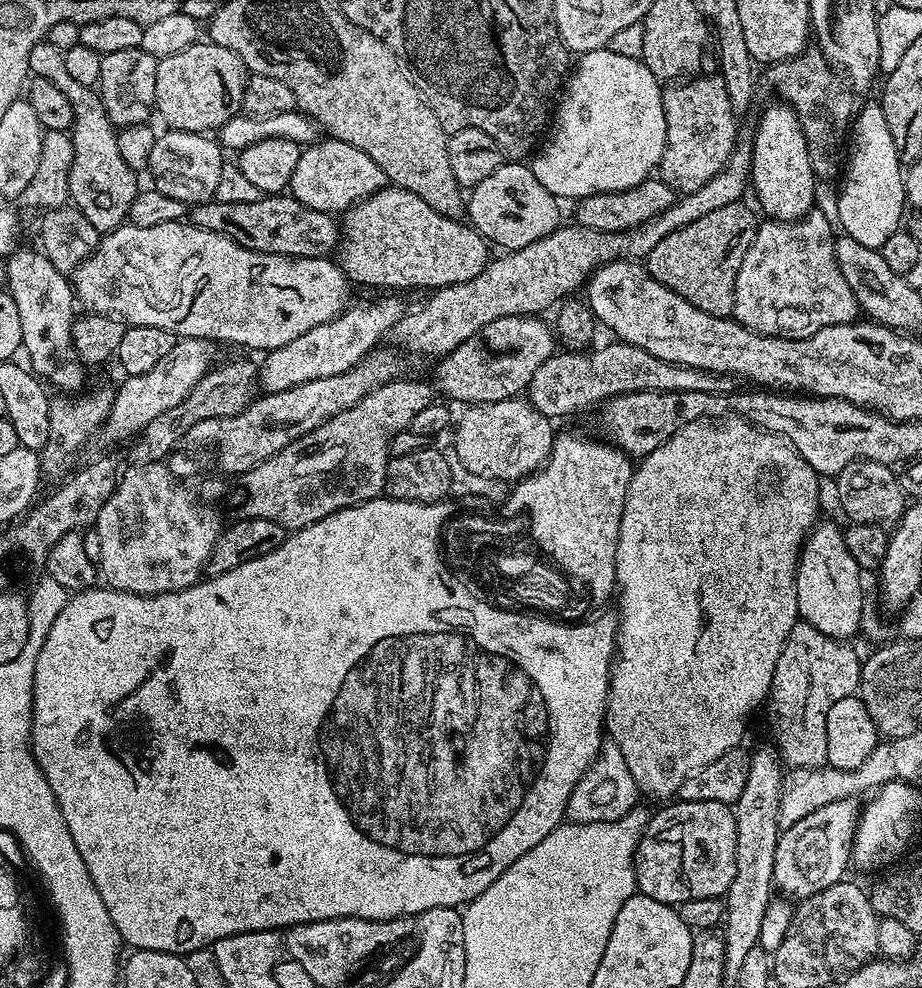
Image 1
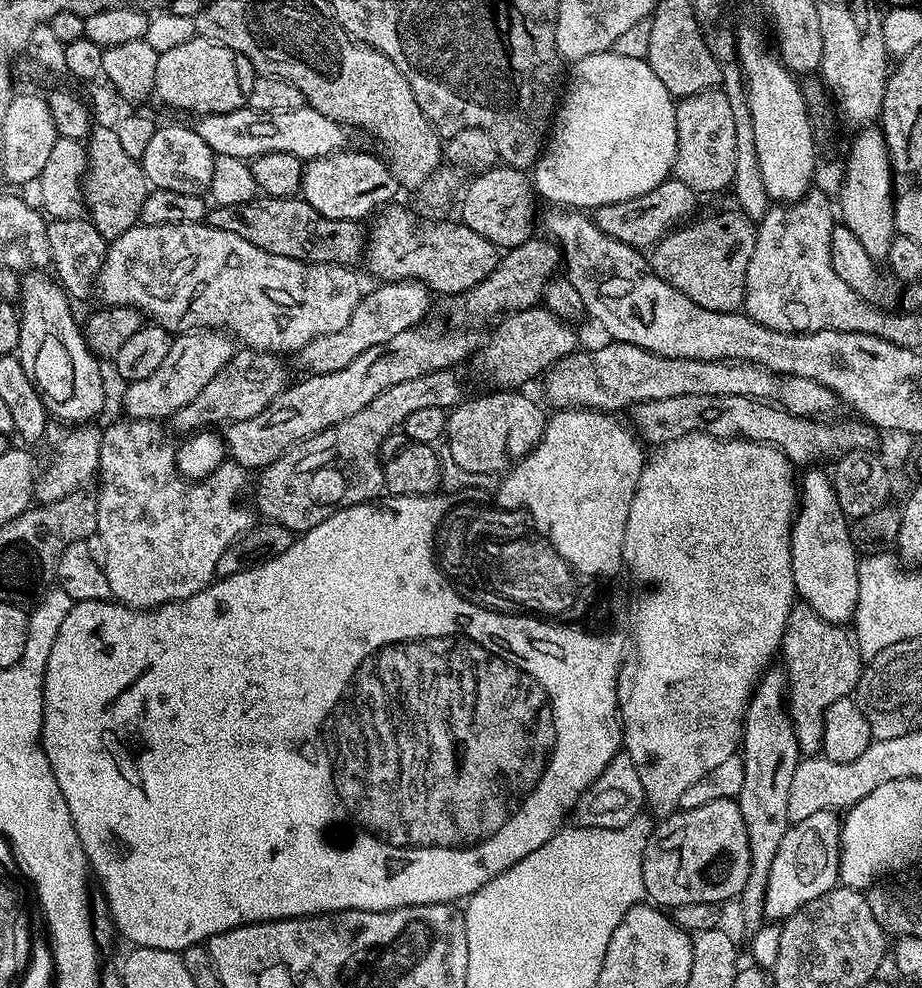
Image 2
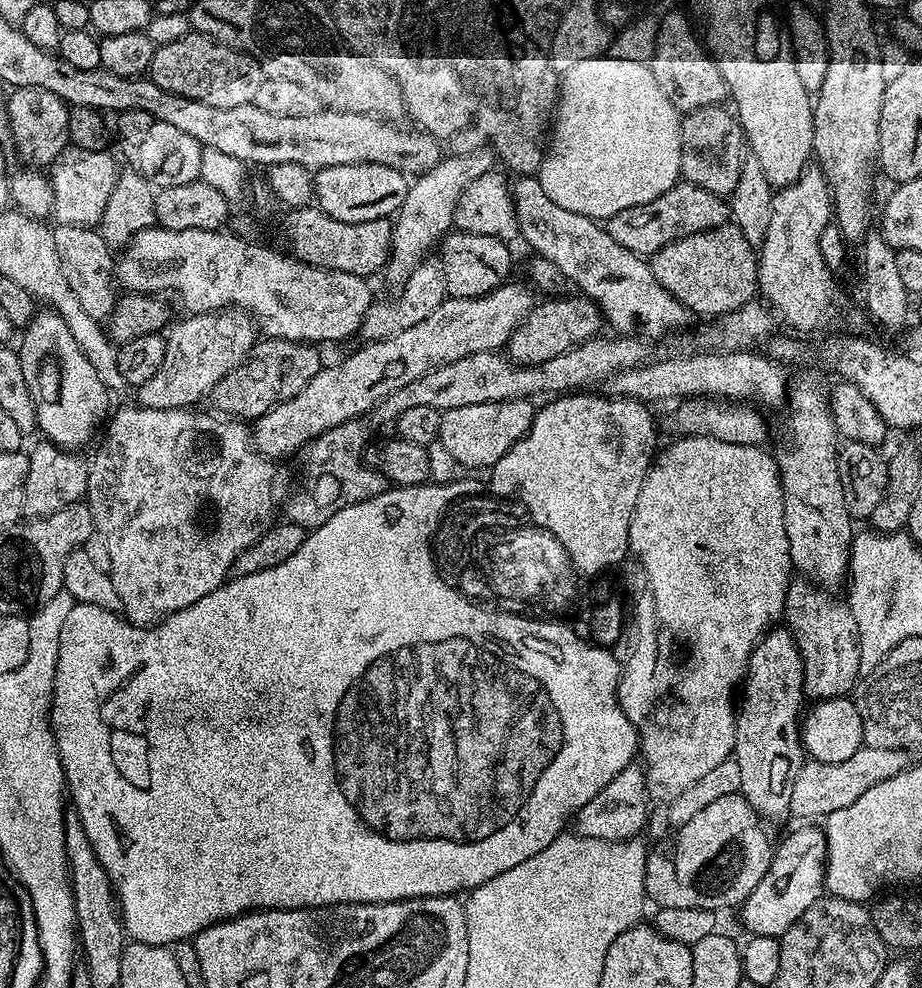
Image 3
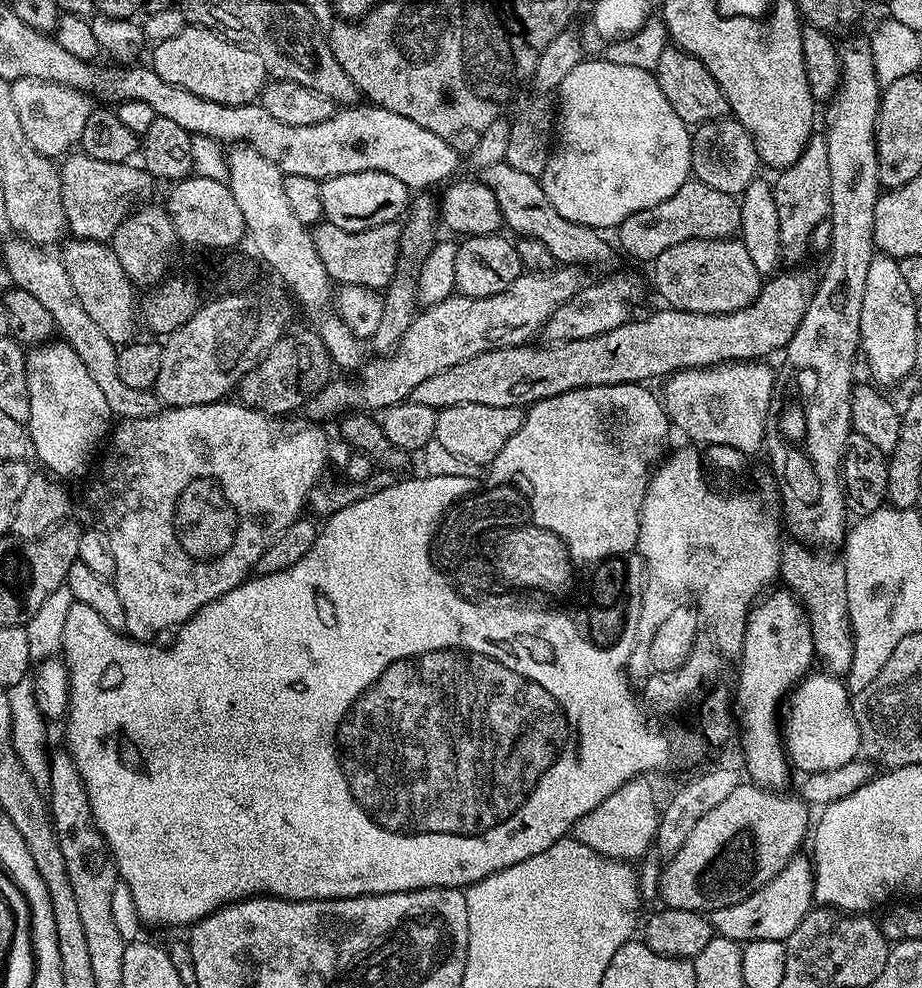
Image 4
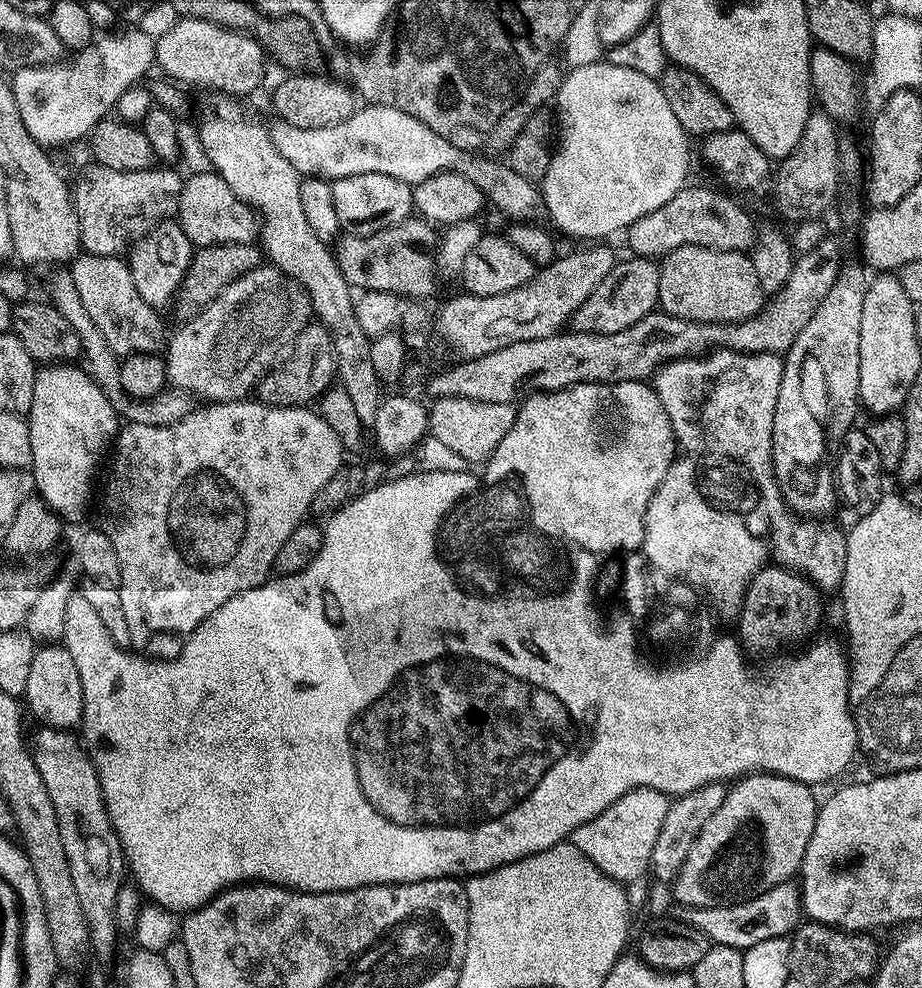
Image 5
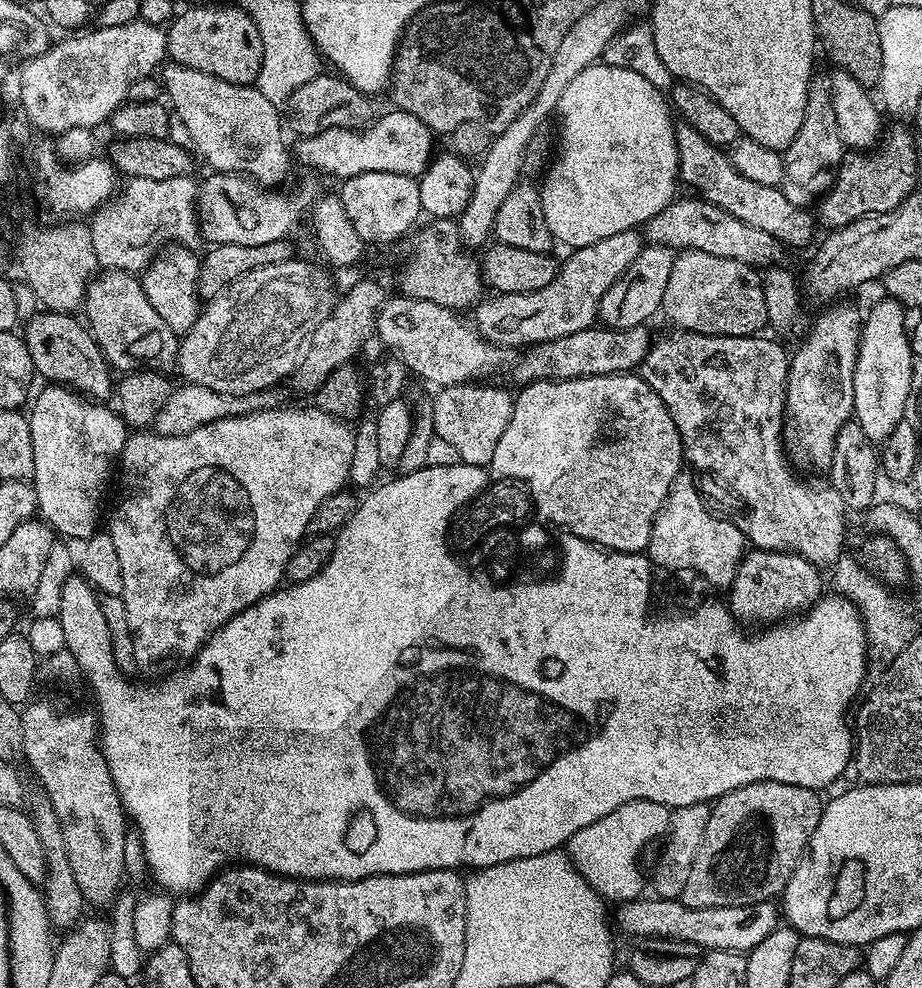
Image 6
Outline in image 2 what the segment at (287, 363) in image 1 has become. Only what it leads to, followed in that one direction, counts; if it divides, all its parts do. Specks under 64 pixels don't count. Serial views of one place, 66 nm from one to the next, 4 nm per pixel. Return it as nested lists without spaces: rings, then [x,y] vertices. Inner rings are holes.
[[[389,280],[375,286],[377,288],[373,292],[365,291],[361,295],[354,314],[350,316],[350,322],[346,322],[342,330],[334,334],[322,334],[300,349],[300,364],[308,368],[304,370],[312,374],[330,374],[334,370],[350,366],[350,362],[354,362],[358,354],[366,354],[370,346],[390,342],[390,338],[417,327],[434,299],[433,293],[421,280]]]

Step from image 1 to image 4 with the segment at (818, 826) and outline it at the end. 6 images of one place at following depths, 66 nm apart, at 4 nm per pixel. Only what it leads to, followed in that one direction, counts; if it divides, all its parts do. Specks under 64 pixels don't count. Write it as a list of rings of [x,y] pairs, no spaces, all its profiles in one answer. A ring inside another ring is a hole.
[[[797,854],[782,870],[770,878],[754,894],[734,906],[718,908],[710,919],[717,936],[725,936],[737,942],[750,940],[783,940],[793,934],[798,924],[814,907],[812,886],[814,865],[807,855]]]

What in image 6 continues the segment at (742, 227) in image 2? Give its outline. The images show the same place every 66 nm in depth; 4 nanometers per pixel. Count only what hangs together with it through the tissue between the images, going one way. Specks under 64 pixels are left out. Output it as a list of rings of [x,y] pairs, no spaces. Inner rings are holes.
[[[693,248],[681,251],[676,257],[674,270],[670,270],[670,279],[666,282],[662,312],[676,323],[673,325],[677,329],[703,336],[755,336],[763,333],[768,324],[761,273],[753,265],[734,262],[734,258],[718,258]]]

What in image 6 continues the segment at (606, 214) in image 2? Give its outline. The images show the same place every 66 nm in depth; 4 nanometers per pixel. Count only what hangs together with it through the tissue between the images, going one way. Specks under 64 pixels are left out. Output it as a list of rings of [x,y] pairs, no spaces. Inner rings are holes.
[[[699,198],[692,200],[673,199],[661,212],[654,214],[642,232],[647,243],[652,246],[663,246],[673,250],[702,250],[706,254],[714,254],[718,258],[734,258],[734,262],[742,262],[753,266],[772,266],[782,253],[782,246],[766,230],[757,230],[754,226],[742,222],[742,218],[734,218],[717,204],[711,204]]]

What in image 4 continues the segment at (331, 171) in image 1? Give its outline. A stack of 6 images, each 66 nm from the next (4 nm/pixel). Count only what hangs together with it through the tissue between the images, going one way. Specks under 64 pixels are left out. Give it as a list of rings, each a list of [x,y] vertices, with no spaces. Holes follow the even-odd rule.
[[[366,170],[354,174],[329,176],[321,183],[324,217],[327,223],[342,226],[342,230],[357,232],[374,226],[397,223],[410,207],[410,190],[394,174]]]

